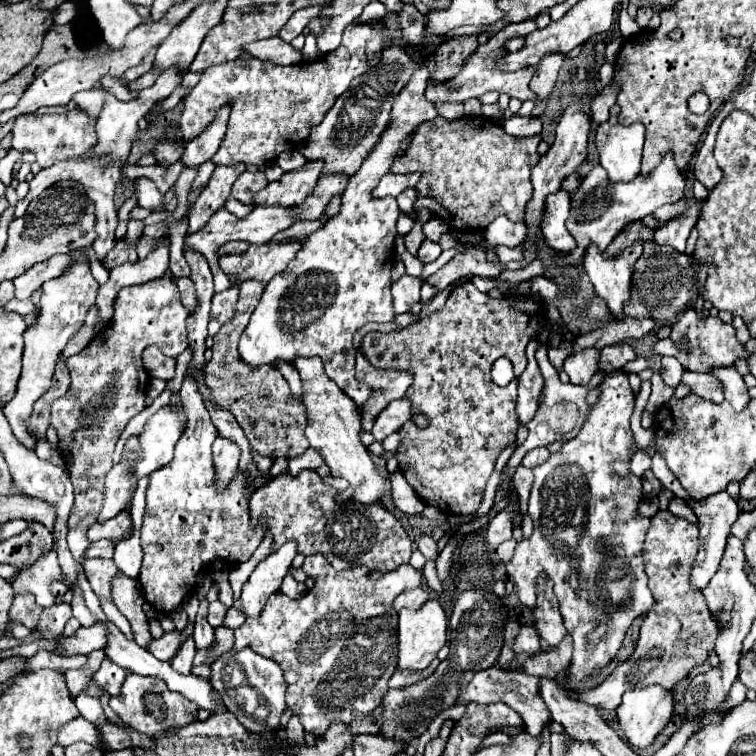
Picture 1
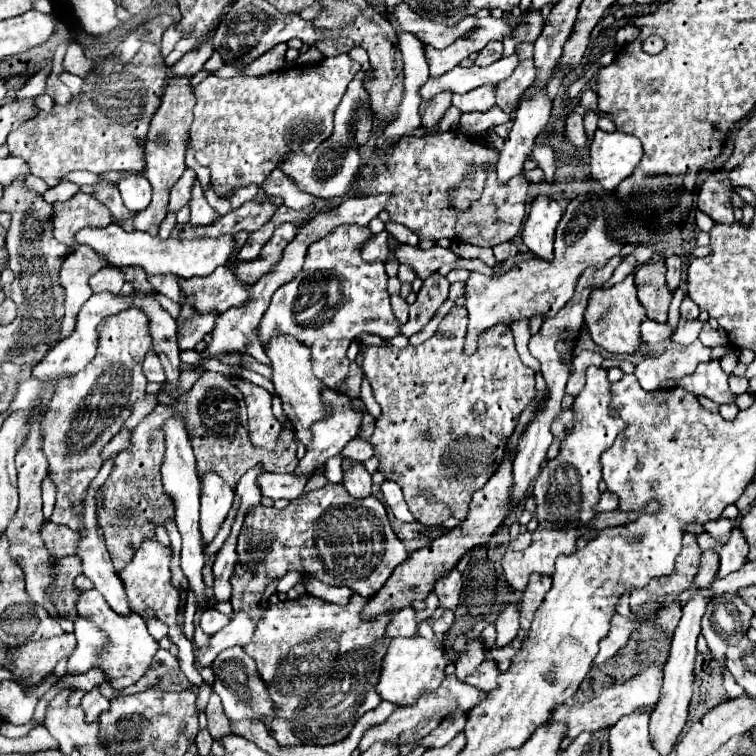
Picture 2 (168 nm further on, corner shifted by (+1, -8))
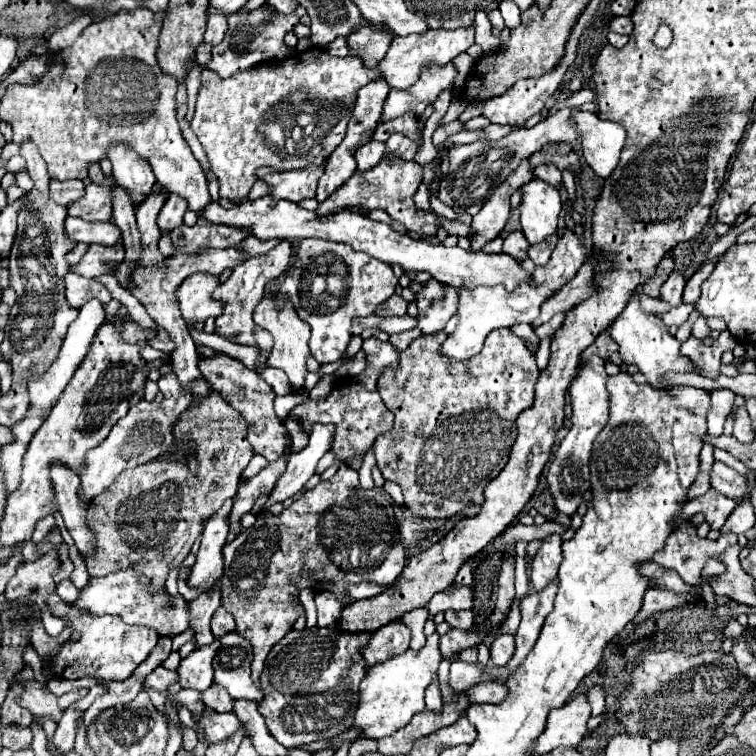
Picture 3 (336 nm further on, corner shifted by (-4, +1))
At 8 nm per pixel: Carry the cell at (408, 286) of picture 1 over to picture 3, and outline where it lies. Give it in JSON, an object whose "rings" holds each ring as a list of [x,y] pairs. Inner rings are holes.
{"rings":[[[393,295],[389,297],[389,301],[381,303],[377,309],[375,309],[375,315],[377,317],[391,317],[391,315],[405,315],[407,313],[407,301],[401,297],[401,295]]]}

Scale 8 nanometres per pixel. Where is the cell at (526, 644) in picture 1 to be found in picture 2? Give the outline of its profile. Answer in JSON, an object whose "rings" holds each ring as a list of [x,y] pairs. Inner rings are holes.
{"rings":[[[516,638],[516,640],[512,640],[510,646],[506,646],[506,648],[492,648],[490,656],[498,662],[498,668],[500,668],[502,672],[506,672],[508,666],[512,664],[512,658],[516,656],[516,652],[518,652],[520,648],[522,648],[522,640]]]}

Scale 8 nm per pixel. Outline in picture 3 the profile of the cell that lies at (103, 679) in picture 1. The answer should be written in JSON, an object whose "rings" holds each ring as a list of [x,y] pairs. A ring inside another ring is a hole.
{"rings":[[[71,707],[63,713],[61,721],[57,723],[57,731],[51,741],[47,741],[47,749],[55,747],[61,755],[67,755],[73,749],[75,743],[75,733],[77,733],[77,719],[83,717],[81,713],[73,711]]]}

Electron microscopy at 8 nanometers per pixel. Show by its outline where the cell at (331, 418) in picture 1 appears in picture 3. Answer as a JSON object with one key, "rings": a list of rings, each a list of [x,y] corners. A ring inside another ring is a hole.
{"rings":[[[267,289],[263,299],[259,301],[259,305],[255,307],[255,313],[253,313],[253,321],[269,331],[275,339],[275,345],[271,349],[271,355],[267,359],[267,365],[269,367],[277,367],[277,369],[283,369],[291,381],[293,387],[301,387],[305,383],[305,375],[307,375],[307,355],[309,355],[309,347],[307,347],[307,341],[309,341],[309,325],[299,319],[297,311],[293,309],[293,305],[289,301],[281,301],[279,299],[279,293],[277,289]]]}

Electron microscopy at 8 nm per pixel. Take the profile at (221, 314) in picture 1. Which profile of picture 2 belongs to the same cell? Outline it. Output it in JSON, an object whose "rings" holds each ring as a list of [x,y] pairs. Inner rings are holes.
{"rings":[[[216,312],[194,314],[194,316],[186,322],[184,330],[178,332],[178,346],[180,346],[180,350],[190,350],[190,348],[194,348],[198,342],[202,342],[204,336],[214,330],[216,318],[218,318]]]}

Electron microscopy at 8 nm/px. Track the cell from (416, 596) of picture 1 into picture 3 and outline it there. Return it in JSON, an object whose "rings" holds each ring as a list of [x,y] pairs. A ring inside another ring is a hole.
{"rings":[[[393,621],[389,625],[377,629],[369,637],[367,645],[361,649],[361,657],[365,659],[367,669],[371,669],[375,663],[385,663],[385,661],[389,661],[389,657],[395,657],[395,655],[407,651],[409,639],[411,639],[409,629],[399,621]]]}

